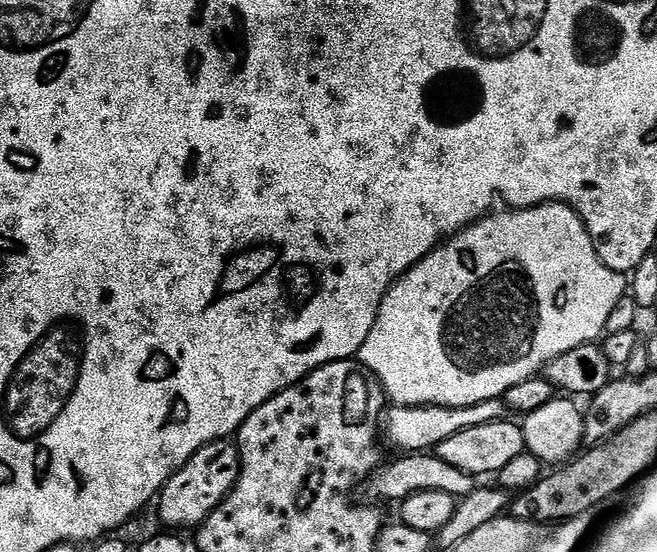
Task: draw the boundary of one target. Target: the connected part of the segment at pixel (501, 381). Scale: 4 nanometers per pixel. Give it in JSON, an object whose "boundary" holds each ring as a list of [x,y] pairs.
{"boundary":[[[559,202],[536,204],[532,208],[512,208],[504,211],[508,212],[493,211],[477,220],[475,224],[469,224],[467,228],[457,232],[455,236],[443,241],[439,246],[433,248],[427,256],[423,256],[415,266],[408,269],[385,292],[384,300],[380,303],[378,310],[378,318],[370,330],[366,342],[360,347],[358,359],[380,381],[385,397],[393,405],[437,404],[438,406],[461,408],[462,406],[474,406],[478,402],[486,402],[487,400],[499,400],[518,382],[526,382],[531,376],[537,375],[544,365],[558,354],[562,354],[566,350],[574,350],[574,346],[599,341],[605,335],[606,318],[610,318],[611,311],[614,310],[614,306],[618,306],[620,299],[629,291],[630,284],[625,273],[610,270],[610,266],[606,266],[598,258],[598,254],[594,250],[592,236],[586,230],[578,213],[569,204]]]}

